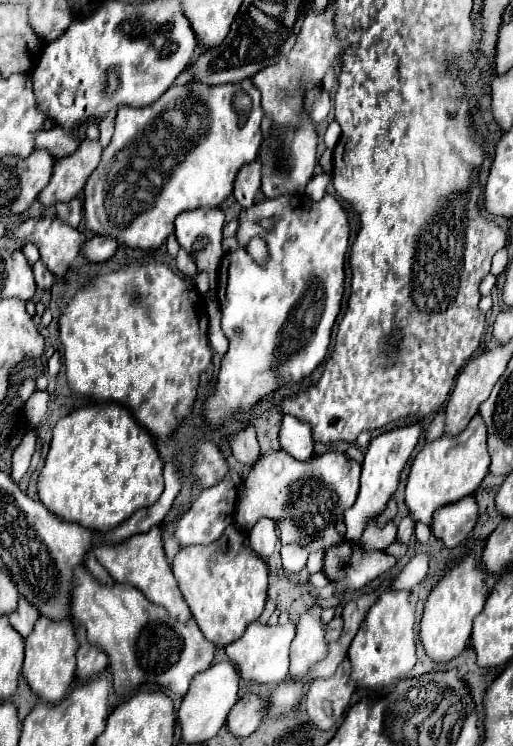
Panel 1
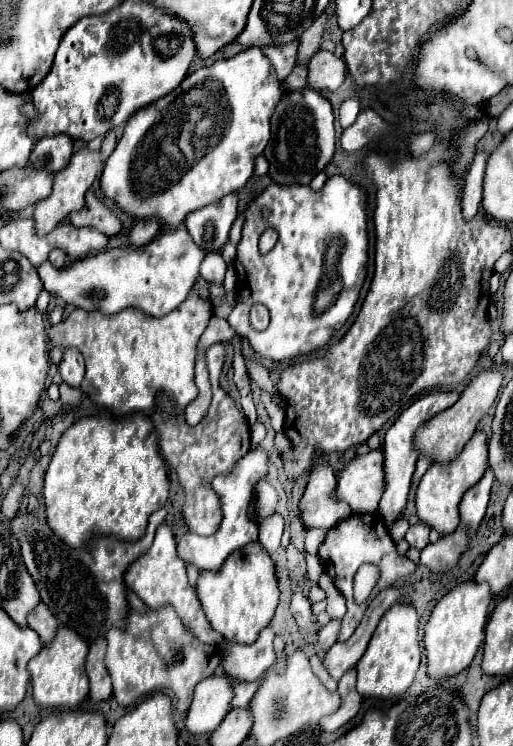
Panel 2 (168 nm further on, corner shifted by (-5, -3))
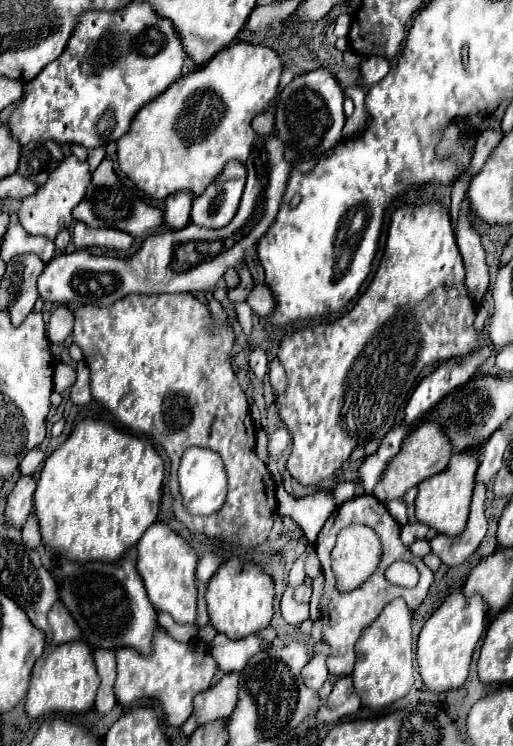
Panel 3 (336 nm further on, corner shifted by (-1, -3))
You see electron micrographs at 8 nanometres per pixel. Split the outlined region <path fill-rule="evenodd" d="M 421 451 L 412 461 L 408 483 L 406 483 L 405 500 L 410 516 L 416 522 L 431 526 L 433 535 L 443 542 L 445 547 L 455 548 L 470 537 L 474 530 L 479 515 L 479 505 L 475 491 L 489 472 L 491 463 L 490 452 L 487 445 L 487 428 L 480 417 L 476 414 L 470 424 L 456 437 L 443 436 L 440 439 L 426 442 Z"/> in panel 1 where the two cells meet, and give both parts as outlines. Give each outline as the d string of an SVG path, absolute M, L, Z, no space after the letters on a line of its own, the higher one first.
M476 414L458 436L443 436L426 442L423 446L412 461L405 486L405 503L416 522L431 526L437 509L475 493L488 474L491 458L487 445L487 428L482 417Z
M475 493L437 509L431 531L445 547L455 548L470 537L479 515Z

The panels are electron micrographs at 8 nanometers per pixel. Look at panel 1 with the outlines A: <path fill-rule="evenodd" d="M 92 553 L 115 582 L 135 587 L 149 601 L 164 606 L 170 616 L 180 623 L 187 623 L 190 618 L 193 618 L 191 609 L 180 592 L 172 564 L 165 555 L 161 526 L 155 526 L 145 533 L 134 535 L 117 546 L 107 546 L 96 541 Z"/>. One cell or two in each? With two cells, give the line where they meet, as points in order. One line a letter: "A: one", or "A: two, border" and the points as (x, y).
A: one

